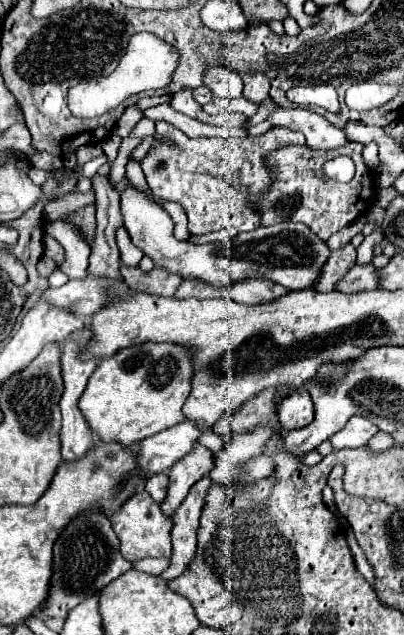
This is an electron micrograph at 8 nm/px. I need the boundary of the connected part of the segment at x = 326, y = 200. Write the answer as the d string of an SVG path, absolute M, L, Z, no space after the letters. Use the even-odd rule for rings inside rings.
M346 143L340 149L332 151L316 151L310 147L300 147L300 145L284 145L266 157L268 171L272 175L272 185L268 193L252 197L250 203L252 207L260 213L262 225L274 225L282 221L294 221L294 223L304 223L310 227L322 241L326 241L330 235L340 231L342 227L350 225L356 217L364 215L368 207L372 207L376 199L374 191L374 179L368 171L368 165L362 159L362 145L360 143ZM346 155L354 161L356 165L356 175L350 183L338 183L338 181L328 181L322 173L322 165L334 157Z

